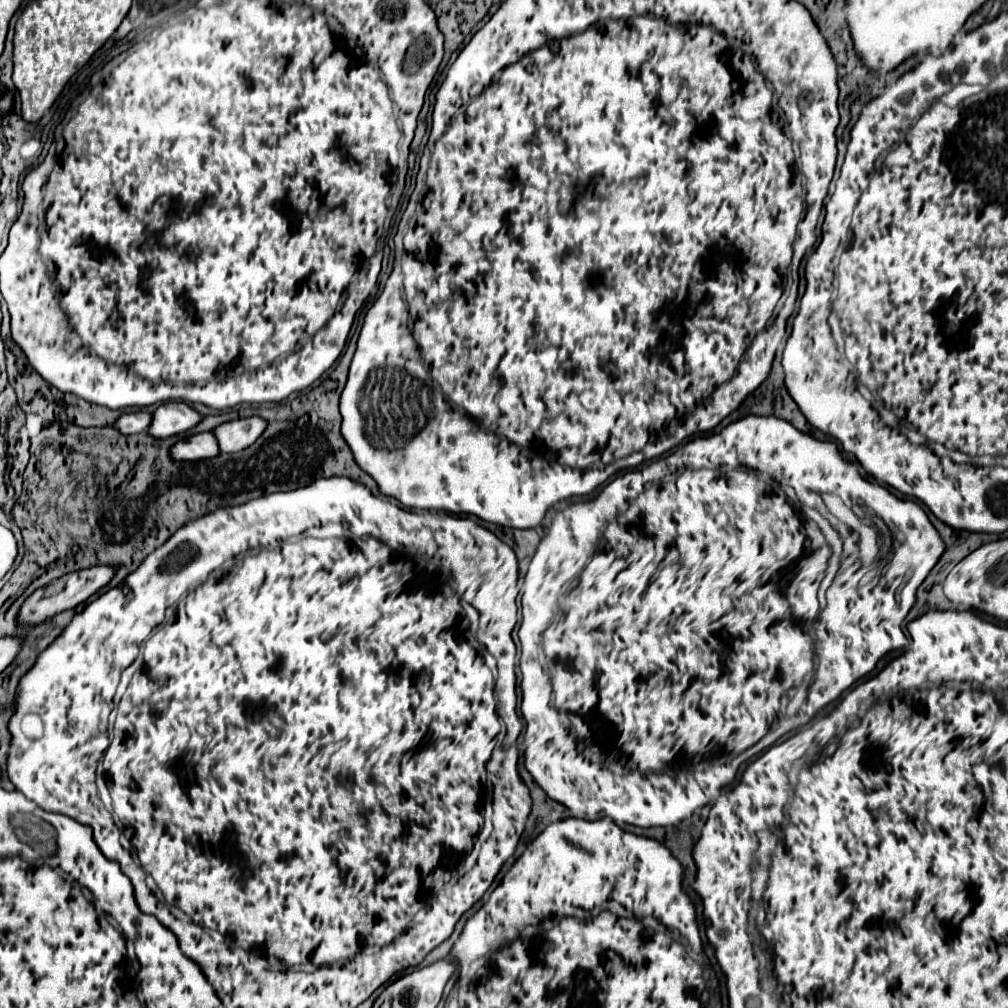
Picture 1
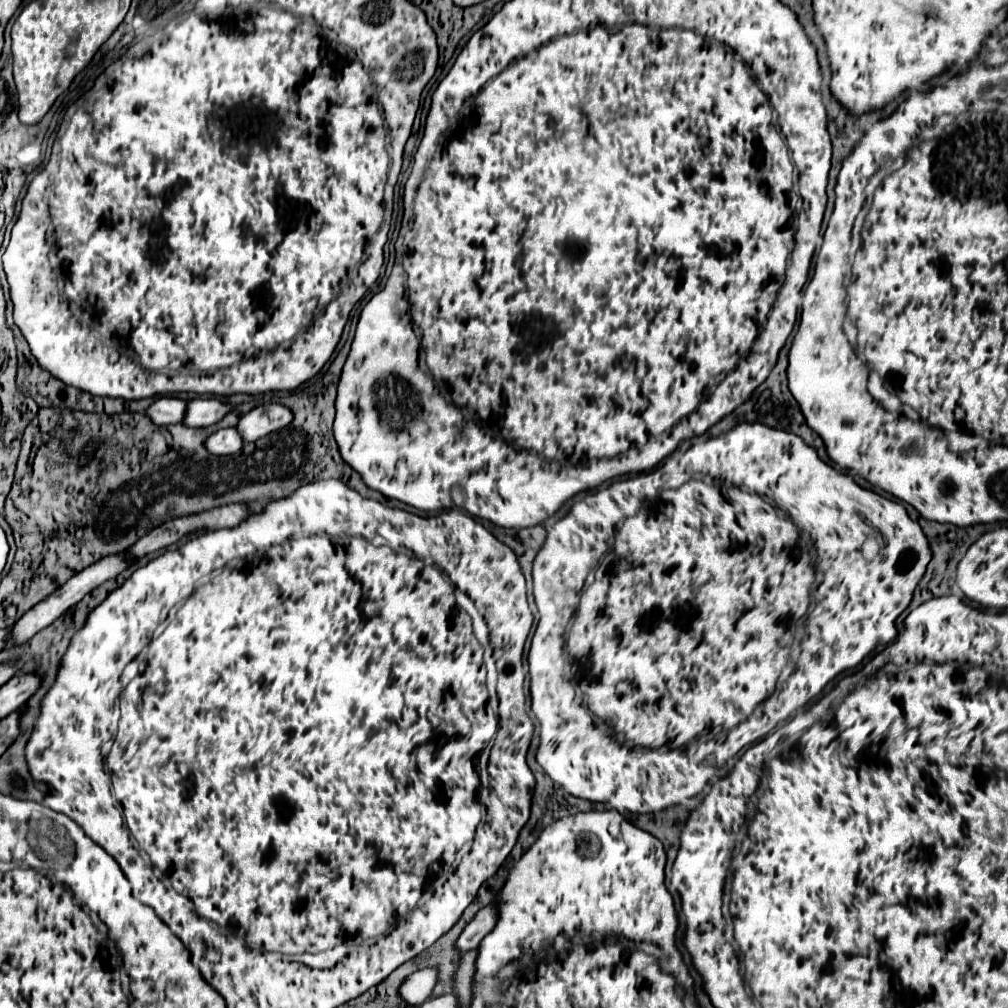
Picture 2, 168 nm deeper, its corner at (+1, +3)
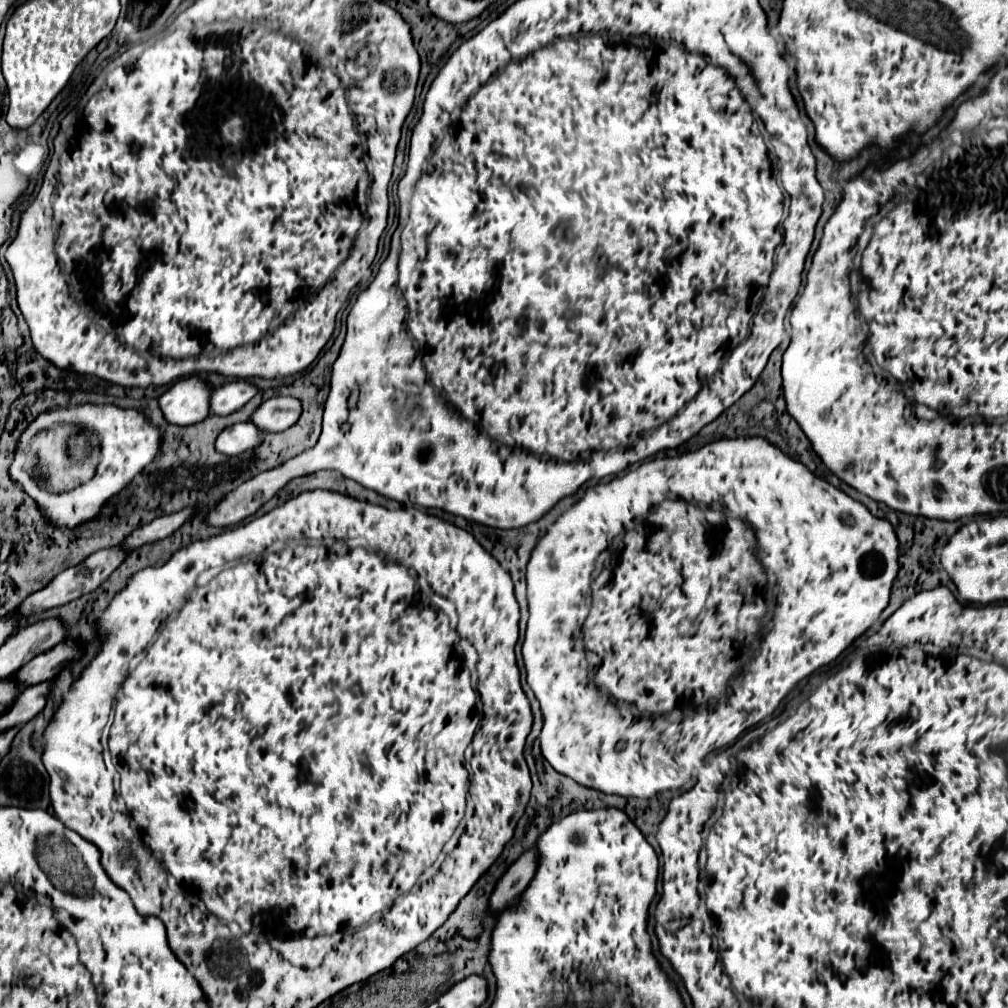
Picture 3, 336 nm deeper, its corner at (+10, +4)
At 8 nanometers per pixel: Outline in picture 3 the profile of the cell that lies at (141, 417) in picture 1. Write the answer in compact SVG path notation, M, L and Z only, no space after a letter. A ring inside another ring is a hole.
M202 375L184 377L160 397L160 409L168 423L194 425L210 415L208 397L212 397L212 393L212 383L208 383Z

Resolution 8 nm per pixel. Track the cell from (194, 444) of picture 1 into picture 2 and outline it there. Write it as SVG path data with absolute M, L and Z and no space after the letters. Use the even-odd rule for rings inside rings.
M225 428L225 430L217 430L215 434L211 434L205 440L205 448L211 454L217 456L227 456L227 454L235 454L239 448L243 446L243 440L239 436L239 432L235 428Z

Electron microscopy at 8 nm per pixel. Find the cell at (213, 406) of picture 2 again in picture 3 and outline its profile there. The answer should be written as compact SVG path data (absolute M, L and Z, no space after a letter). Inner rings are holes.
M240 379L240 381L226 383L214 391L210 401L210 411L212 415L230 415L240 407L244 407L256 393L258 389L252 381Z

